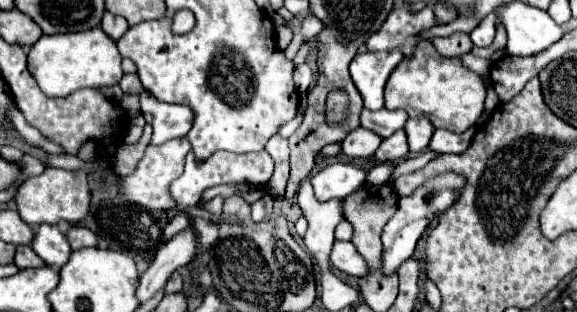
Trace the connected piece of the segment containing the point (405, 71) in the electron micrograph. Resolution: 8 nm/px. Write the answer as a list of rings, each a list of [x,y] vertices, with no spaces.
[[[418,41],[412,57],[404,57],[396,69],[390,73],[390,79],[384,89],[384,107],[386,109],[404,109],[408,117],[416,117],[416,111],[430,119],[434,127],[448,129],[452,133],[462,133],[468,127],[476,125],[484,111],[486,87],[474,71],[462,67],[460,59],[442,57],[436,53],[430,41]]]

